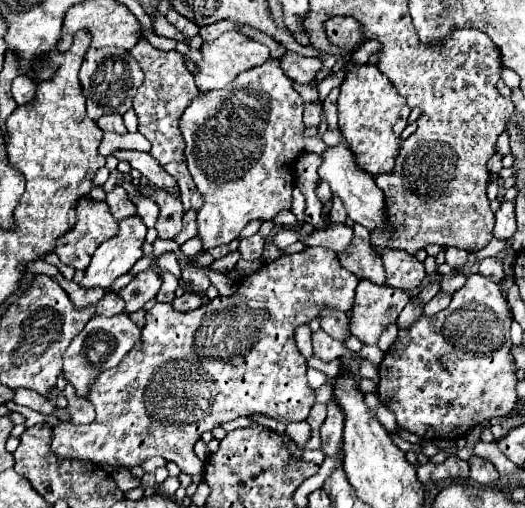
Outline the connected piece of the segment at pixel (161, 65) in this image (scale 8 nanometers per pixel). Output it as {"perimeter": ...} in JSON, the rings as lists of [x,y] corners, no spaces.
{"perimeter":[[[141,38],[131,54],[145,74],[145,82],[133,98],[133,110],[139,118],[139,132],[151,142],[151,154],[159,164],[183,162],[185,158],[181,154],[181,134],[177,130],[177,118],[181,116],[181,110],[185,110],[185,106],[189,106],[189,102],[199,94],[193,82],[193,74],[185,68],[183,54],[175,50],[157,50],[145,38]]]}

